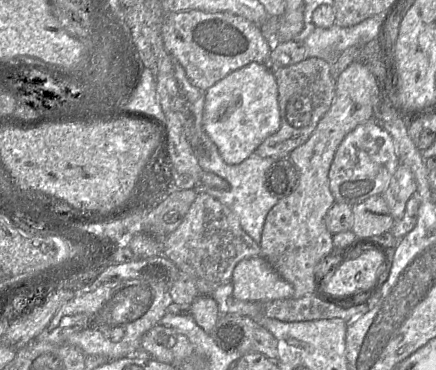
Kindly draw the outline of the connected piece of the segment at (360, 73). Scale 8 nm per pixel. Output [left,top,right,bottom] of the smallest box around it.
[259,61,381,299]

